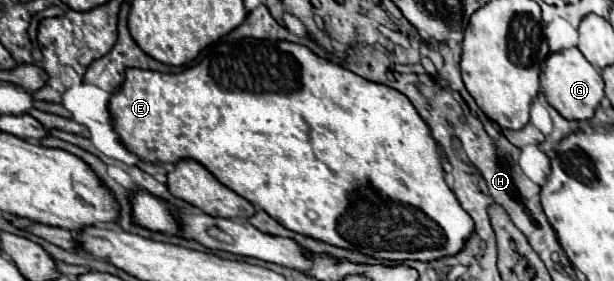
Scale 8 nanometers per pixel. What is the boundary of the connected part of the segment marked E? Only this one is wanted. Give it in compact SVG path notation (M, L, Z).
M241 39L233 43L219 41L213 45L213 55L209 55L209 59L203 59L197 65L177 75L169 75L169 73L163 75L145 69L127 69L121 89L111 95L109 117L123 145L141 161L177 163L179 159L195 159L209 173L213 173L225 187L233 189L253 205L265 209L273 219L277 219L287 229L327 241L337 247L357 249L379 261L405 261L405 259L431 261L431 259L455 255L463 249L465 239L473 233L473 219L463 211L457 197L453 195L453 191L447 187L443 179L443 167L439 159L441 149L433 141L429 127L419 117L411 101L403 93L391 87L371 83L339 65L333 65L317 57L305 45L287 43L287 41L259 41L259 39Z

